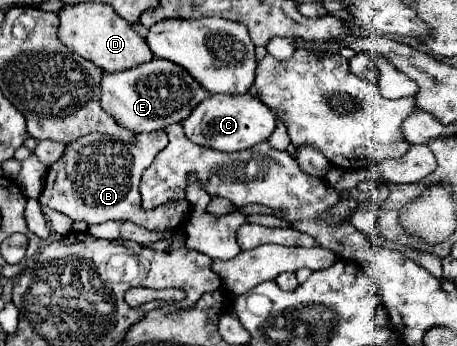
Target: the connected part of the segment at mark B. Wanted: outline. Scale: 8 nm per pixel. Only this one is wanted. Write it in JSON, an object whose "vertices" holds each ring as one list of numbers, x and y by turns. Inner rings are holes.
{"vertices":[[163,130,137,134,135,142,115,142,109,134,87,134,65,146,63,156,49,166,45,188,39,202,51,210,57,210,71,220,85,220,87,224,101,224,107,220,129,220,147,230,173,230,183,226,189,216,191,204,187,200,163,204,155,210,141,208,139,192,139,166,155,158,155,150,167,144]]}

